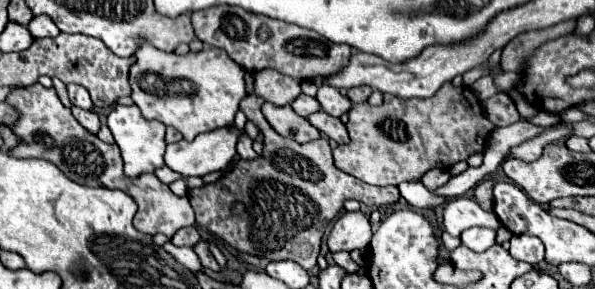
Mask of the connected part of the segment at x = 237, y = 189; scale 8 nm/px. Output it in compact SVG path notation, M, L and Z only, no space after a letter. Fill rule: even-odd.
M246 95L240 101L240 109L246 111L248 121L262 131L264 153L254 159L252 165L248 161L240 161L236 165L236 177L232 177L230 183L210 183L188 191L190 205L196 213L198 225L210 229L238 251L258 255L268 261L290 259L310 271L316 267L324 229L338 215L346 199L356 199L370 207L384 207L396 203L400 193L398 187L368 185L340 171L332 161L332 149L324 137L304 145L280 137L264 119L260 111L263 103L264 100L256 95ZM250 169L252 183L248 183ZM234 201L246 205L246 211L238 217L232 215Z

